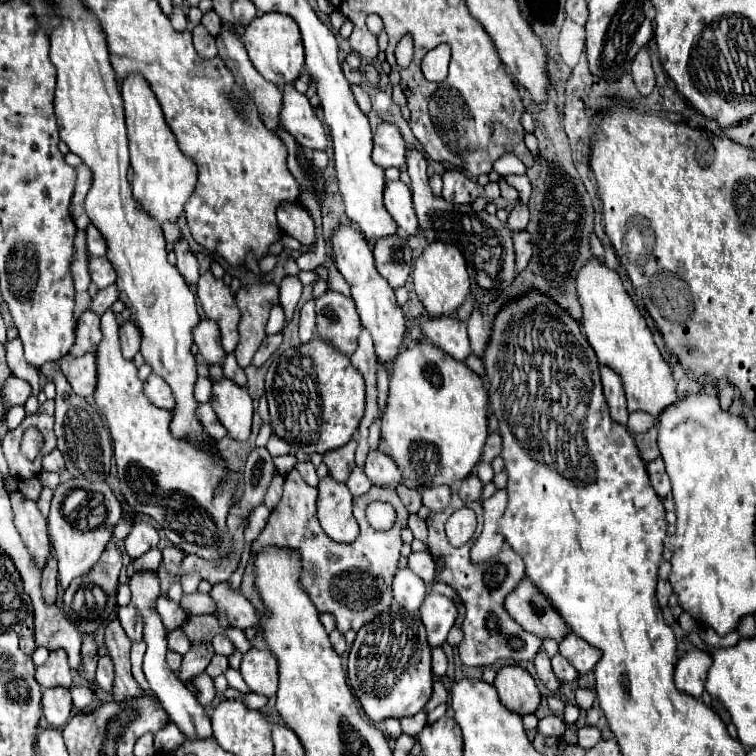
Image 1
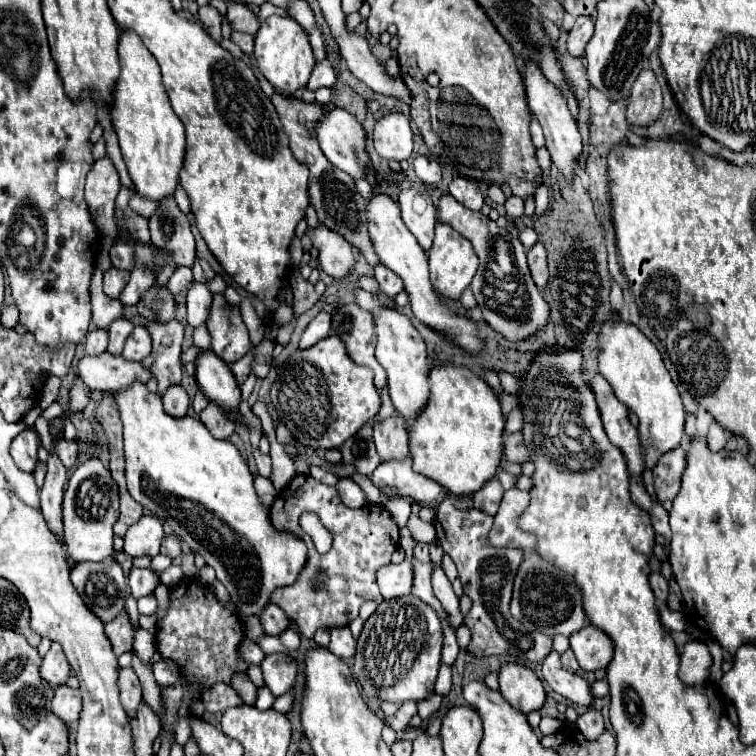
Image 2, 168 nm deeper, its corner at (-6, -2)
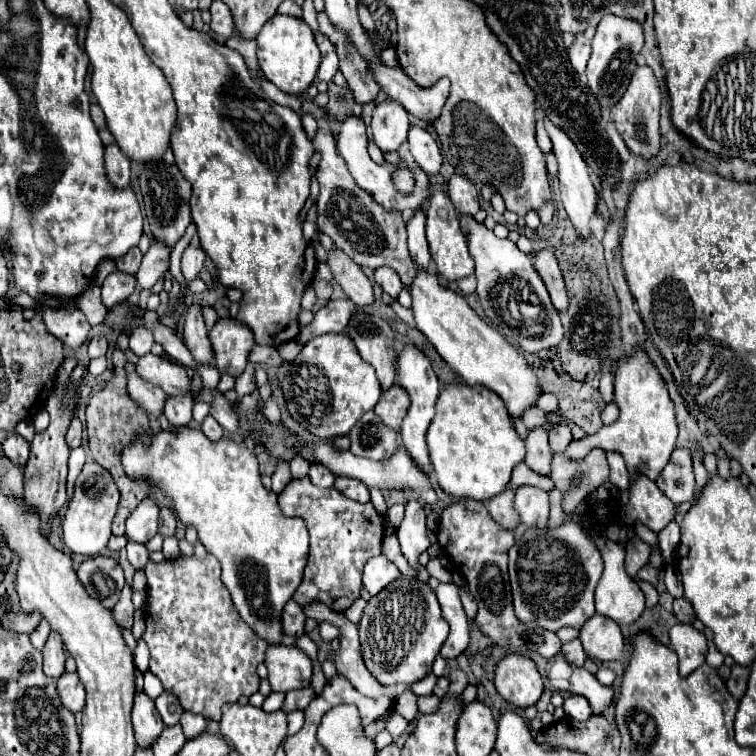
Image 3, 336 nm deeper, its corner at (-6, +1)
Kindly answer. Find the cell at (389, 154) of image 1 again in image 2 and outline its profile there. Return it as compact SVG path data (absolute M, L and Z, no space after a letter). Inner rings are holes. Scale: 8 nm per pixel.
M389 113L375 123L375 149L387 161L411 159L413 133L403 113Z

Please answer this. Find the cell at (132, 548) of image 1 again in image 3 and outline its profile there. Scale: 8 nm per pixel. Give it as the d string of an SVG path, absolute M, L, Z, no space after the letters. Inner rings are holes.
M147 498L143 500L135 512L127 518L127 538L147 544L157 534L157 520L159 520L159 506Z

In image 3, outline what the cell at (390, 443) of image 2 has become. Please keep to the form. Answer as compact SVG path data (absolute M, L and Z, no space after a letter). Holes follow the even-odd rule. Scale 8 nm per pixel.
M397 382L393 388L389 388L387 392L381 394L381 398L375 406L375 414L381 416L381 420L385 424L389 424L389 428L393 428L393 430L401 428L401 422L403 422L407 410L409 410L409 394L405 394L405 388Z

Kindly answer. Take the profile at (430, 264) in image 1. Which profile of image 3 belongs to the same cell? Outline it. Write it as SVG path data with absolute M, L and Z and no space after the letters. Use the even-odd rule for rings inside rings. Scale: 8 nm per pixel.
M435 192L429 200L425 230L427 230L427 242L429 242L429 250L431 250L435 270L449 284L457 282L459 278L465 278L465 276L473 274L473 258L467 250L467 236L461 230L459 220L461 220L461 214L451 204L447 192Z

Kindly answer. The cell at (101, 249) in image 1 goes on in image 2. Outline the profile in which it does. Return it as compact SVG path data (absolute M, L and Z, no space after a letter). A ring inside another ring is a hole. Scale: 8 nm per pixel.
M115 241L109 249L109 257L111 257L111 263L113 267L117 269L127 269L131 271L133 269L133 247L129 243L123 243L123 241Z

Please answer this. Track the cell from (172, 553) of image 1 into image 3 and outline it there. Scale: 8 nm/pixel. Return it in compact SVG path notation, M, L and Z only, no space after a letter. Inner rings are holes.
M163 506L161 512L159 512L159 534L161 536L175 534L175 514L167 506Z

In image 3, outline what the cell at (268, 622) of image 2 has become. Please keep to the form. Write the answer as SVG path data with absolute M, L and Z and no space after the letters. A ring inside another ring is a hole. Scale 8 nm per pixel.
M289 600L285 606L285 614L283 614L283 630L287 636L303 636L305 634L305 612L303 608L295 602Z

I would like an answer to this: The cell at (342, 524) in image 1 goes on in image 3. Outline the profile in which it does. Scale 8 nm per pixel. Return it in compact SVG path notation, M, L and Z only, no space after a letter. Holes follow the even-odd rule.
M337 476L335 488L341 490L341 494L345 494L347 498L353 498L357 502L369 502L369 490L367 490L367 486L363 482L359 482L357 478Z

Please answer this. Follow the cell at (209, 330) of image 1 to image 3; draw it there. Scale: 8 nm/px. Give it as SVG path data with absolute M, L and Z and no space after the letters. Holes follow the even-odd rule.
M187 246L185 252L183 252L183 258L181 258L181 272L185 276L185 280L193 280L197 278L199 270L203 268L203 260L205 260L205 252L199 248L199 246Z

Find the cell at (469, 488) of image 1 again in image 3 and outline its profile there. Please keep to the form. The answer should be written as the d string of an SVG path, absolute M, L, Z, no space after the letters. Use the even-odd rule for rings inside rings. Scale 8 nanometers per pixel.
M505 490L501 492L499 496L491 498L487 502L487 508L489 508L489 514L493 516L493 520L503 528L503 530L509 530L513 532L519 524L519 514L513 510L513 490Z

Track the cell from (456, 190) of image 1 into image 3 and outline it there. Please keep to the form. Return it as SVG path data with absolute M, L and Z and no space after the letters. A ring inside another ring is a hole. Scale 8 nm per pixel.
M453 176L449 180L449 198L461 214L475 214L479 210L479 194L465 176Z

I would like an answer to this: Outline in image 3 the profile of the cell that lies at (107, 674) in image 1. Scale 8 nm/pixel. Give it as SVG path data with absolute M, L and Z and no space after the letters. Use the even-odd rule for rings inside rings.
M145 692L135 694L135 704L133 704L133 728L135 728L135 738L141 748L153 746L153 742L159 738L163 732L165 724L161 716L157 714L155 702L145 696Z

